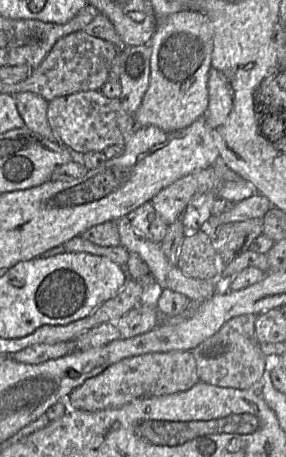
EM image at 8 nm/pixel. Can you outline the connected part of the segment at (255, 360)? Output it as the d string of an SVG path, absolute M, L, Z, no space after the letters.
M246 314L231 318L212 337L191 351L201 382L219 387L252 390L261 394L266 356L255 335L257 316Z

